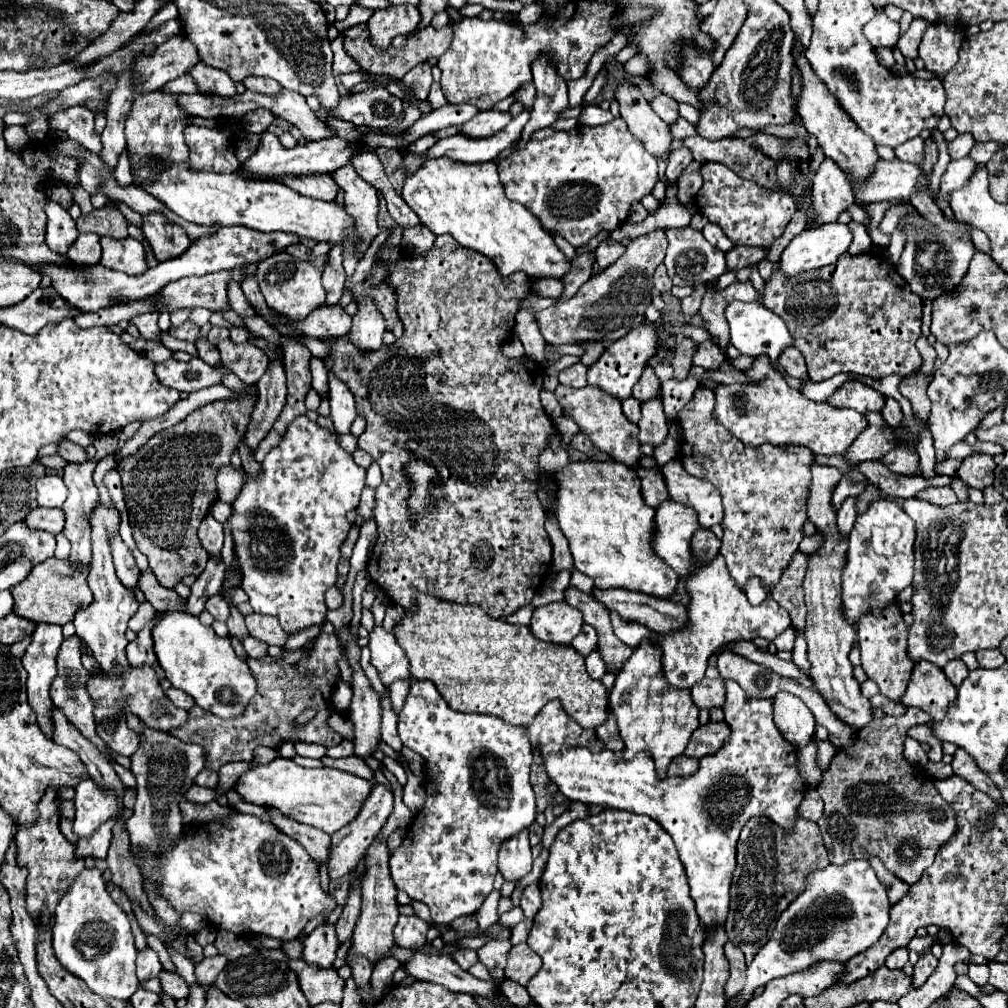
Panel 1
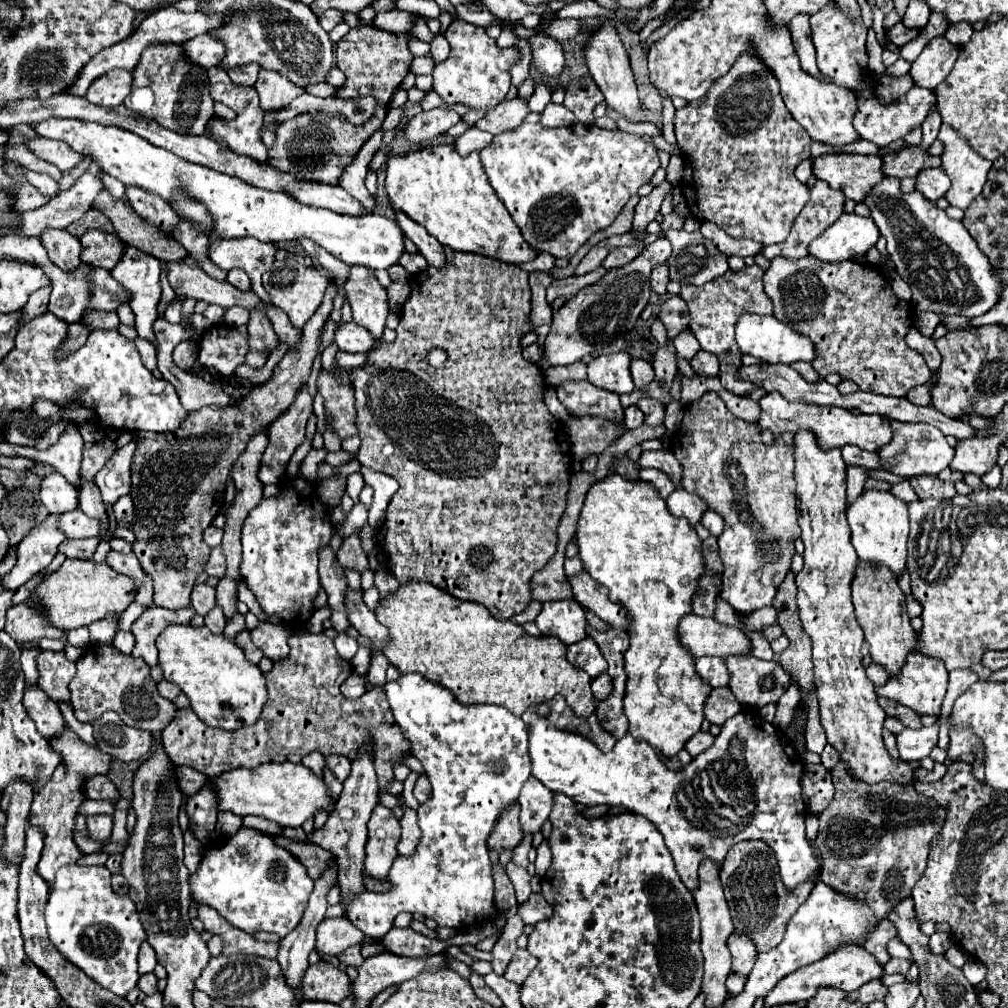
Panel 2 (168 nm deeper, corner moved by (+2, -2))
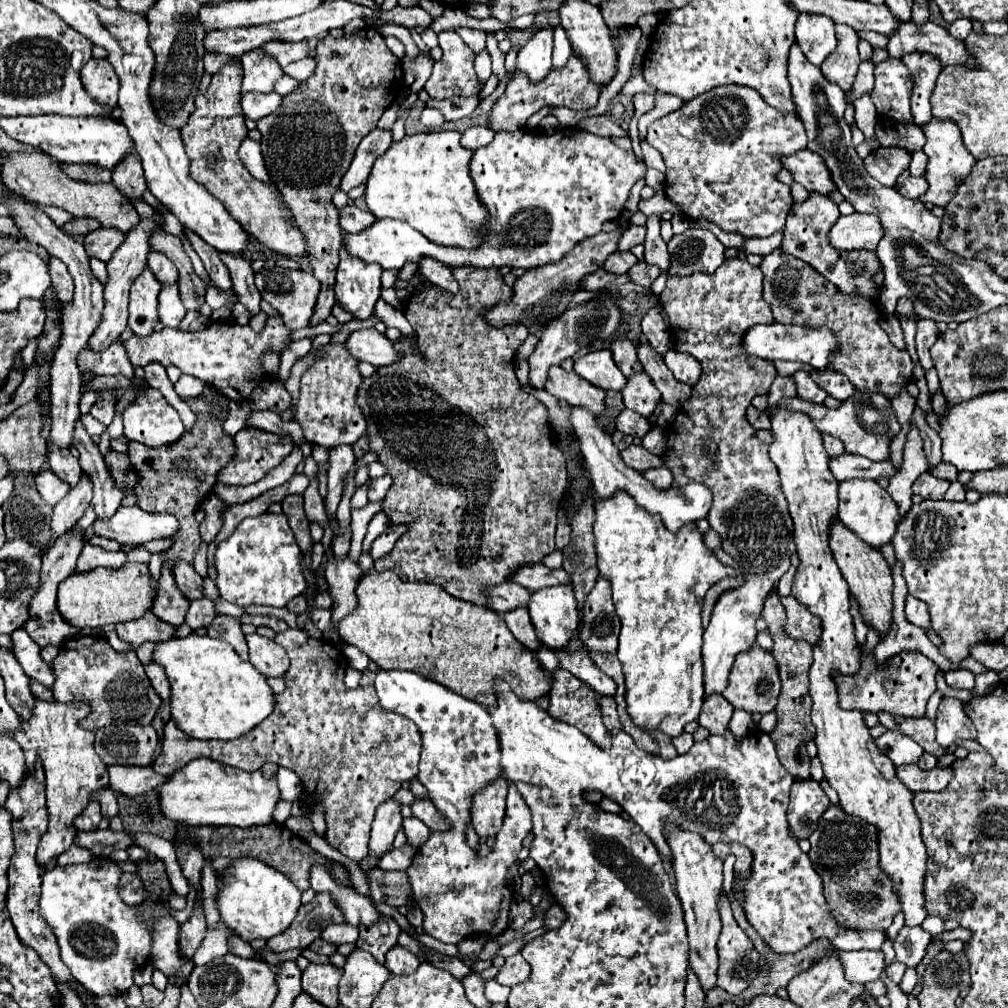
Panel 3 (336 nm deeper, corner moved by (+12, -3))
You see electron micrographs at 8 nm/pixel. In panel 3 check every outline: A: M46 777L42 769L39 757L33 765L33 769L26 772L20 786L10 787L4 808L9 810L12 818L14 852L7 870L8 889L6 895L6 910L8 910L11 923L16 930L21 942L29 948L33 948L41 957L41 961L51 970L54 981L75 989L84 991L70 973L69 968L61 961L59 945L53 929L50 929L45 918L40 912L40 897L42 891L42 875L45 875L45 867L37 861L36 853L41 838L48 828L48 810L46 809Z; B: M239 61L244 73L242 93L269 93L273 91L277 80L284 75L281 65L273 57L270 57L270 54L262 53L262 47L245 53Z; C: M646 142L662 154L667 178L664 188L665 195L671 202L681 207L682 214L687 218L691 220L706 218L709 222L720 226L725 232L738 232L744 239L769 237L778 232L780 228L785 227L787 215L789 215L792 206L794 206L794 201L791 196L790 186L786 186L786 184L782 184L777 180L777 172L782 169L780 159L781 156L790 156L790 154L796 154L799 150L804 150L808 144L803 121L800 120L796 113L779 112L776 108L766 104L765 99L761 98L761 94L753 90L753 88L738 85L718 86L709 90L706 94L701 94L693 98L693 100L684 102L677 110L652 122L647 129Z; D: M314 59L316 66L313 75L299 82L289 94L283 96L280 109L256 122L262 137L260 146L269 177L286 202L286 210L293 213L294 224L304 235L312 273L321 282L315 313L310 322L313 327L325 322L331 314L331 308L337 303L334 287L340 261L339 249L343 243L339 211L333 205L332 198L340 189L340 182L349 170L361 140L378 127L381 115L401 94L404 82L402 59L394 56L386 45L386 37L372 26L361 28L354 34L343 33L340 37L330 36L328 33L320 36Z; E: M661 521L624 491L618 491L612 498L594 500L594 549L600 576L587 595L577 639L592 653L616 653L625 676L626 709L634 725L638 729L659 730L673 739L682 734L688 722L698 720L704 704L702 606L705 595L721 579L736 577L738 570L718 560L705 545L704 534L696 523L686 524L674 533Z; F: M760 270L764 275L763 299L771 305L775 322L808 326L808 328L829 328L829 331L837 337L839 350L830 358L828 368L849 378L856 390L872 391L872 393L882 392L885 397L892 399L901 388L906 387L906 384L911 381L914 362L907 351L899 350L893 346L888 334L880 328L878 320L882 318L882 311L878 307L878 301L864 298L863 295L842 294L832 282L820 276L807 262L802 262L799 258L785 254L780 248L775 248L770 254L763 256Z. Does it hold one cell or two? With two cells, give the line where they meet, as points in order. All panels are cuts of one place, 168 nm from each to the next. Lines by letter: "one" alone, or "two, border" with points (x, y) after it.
A: one
B: one
C: one
D: one
E: two, border (600, 576), (605, 576), (609, 581), (611, 597), (619, 620), (616, 652)
F: one

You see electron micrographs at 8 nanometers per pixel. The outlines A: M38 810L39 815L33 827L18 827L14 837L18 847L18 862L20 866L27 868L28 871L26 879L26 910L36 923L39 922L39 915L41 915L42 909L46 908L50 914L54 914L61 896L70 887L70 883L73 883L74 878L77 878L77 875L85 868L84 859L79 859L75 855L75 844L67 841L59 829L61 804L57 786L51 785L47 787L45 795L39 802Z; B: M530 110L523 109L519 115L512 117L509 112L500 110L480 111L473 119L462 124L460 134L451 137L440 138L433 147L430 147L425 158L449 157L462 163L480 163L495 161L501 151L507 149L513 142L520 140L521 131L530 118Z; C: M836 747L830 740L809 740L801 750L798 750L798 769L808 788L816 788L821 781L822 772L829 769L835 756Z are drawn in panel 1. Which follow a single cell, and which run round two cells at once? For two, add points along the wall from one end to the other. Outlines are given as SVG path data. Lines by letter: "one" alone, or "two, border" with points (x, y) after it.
A: one
B: two, border (512, 117), (503, 128), (487, 136), (474, 137), (460, 134)
C: two, border (816, 739), (815, 760), (817, 766), (822, 771)

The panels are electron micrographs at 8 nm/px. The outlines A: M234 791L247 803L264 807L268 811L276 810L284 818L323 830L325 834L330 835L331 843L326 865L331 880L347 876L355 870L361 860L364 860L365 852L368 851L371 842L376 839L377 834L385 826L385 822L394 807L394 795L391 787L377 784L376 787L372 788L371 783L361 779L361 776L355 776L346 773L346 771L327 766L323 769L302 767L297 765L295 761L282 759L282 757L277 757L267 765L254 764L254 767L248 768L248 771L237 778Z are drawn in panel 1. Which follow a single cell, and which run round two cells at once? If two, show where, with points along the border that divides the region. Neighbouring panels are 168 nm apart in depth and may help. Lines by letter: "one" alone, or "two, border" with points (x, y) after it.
A: two, border (371, 787), (356, 816), (330, 835)

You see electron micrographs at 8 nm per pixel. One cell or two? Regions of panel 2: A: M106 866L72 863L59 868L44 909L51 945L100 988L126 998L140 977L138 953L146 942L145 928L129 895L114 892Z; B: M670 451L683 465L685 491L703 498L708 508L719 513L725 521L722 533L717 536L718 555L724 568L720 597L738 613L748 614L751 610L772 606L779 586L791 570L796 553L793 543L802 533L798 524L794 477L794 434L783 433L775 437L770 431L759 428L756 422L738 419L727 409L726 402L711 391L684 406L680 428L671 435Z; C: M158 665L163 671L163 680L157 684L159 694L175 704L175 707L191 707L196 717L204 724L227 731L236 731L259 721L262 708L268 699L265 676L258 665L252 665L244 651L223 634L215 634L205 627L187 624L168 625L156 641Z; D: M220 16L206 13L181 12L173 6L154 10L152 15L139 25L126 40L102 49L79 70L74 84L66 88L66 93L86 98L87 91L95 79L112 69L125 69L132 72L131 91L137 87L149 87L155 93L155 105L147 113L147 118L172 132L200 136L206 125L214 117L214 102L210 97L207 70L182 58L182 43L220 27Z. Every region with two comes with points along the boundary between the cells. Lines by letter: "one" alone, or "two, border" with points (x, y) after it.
A: one
B: one
C: two, border (163, 678), (172, 682), (187, 697), (189, 704)
D: two, border (181, 45), (172, 43), (150, 44), (140, 54), (132, 71)

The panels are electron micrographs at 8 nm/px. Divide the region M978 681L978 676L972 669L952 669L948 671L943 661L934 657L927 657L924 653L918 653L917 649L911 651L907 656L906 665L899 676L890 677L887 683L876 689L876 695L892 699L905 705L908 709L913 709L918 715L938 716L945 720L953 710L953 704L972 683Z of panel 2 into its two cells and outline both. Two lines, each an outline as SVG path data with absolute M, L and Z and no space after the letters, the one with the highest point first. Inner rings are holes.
M917 649L911 651L907 656L906 665L899 676L890 677L887 683L876 689L876 695L892 699L913 709L918 715L940 716L944 697L948 687L948 669L943 661L934 657L927 657L924 653L918 653Z
M970 668L948 671L947 693L944 697L939 719L945 720L952 713L956 699L965 693L975 681L978 681L978 676Z

